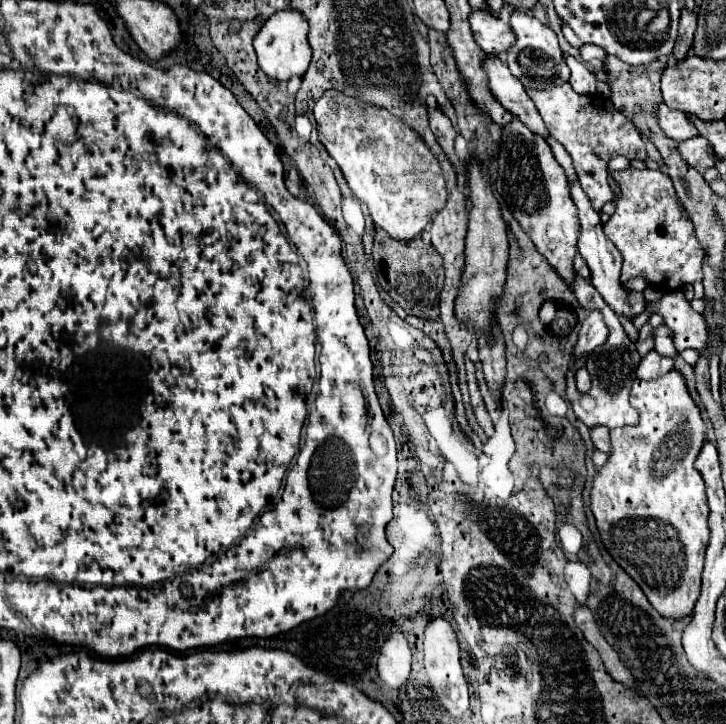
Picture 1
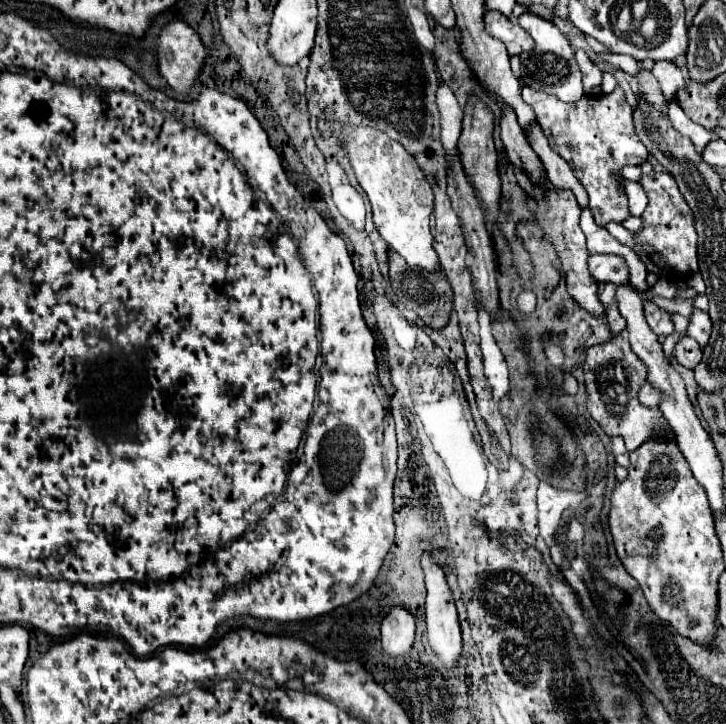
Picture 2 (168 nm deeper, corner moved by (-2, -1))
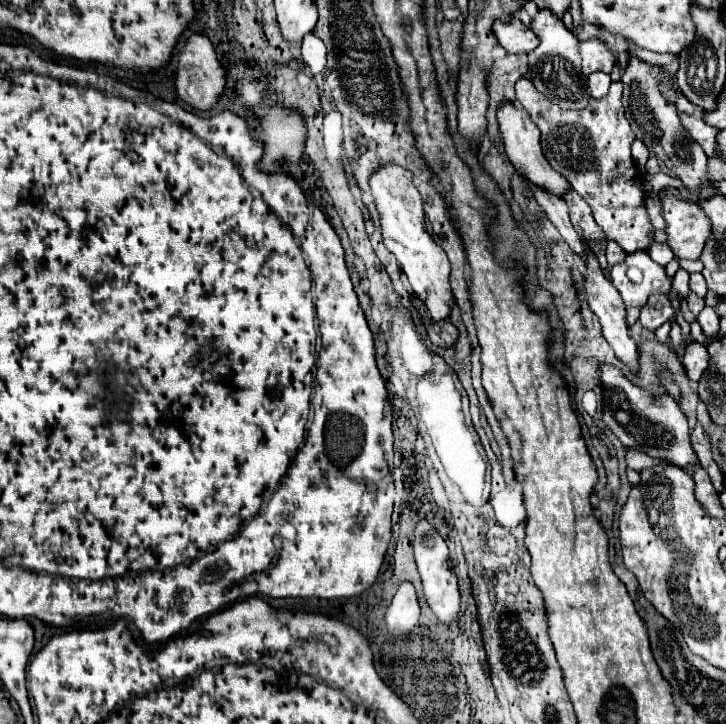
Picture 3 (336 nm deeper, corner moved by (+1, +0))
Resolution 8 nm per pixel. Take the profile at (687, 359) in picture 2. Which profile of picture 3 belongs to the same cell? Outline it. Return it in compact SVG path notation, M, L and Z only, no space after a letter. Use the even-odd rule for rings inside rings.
M692 343L686 347L686 353L682 357L682 365L686 369L686 375L690 377L690 381L698 381L702 371L708 367L708 351L704 345L700 343Z

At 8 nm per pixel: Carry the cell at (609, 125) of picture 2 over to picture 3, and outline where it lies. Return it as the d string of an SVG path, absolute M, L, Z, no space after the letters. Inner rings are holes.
M526 77L516 83L516 99L542 131L544 157L568 179L572 189L584 197L592 209L594 221L606 233L606 239L616 241L626 253L646 249L652 243L654 227L646 217L644 193L640 189L642 177L638 177L636 163L630 155L634 133L624 117L622 83L612 83L606 97L590 99L586 109L580 111L560 109Z

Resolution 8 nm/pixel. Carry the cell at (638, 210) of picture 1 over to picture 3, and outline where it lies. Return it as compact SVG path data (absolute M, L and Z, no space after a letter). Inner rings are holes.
M660 193L662 217L666 221L666 243L678 259L698 259L710 235L710 221L692 201Z

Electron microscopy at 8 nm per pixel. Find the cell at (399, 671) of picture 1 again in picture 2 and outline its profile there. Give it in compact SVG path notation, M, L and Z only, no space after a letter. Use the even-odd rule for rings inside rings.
M393 606L381 622L381 644L389 656L397 658L411 650L415 636L415 616L403 608Z

